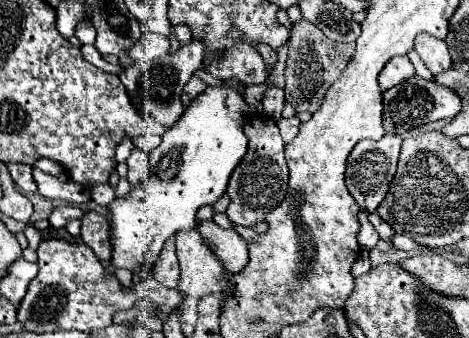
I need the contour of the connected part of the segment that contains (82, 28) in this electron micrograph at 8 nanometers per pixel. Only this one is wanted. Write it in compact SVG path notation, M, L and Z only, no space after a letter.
M84 18L84 20L76 26L74 36L80 40L80 44L92 44L92 42L94 42L96 32L94 32L94 26L90 26L90 24L88 24L88 20Z

